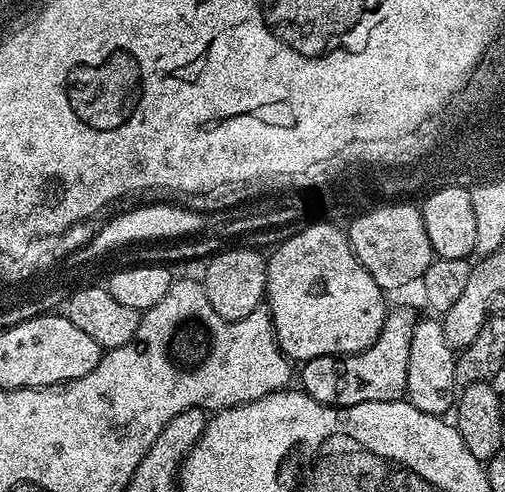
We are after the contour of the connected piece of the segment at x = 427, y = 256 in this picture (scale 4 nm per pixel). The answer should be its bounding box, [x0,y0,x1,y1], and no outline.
[346,204,434,292]

